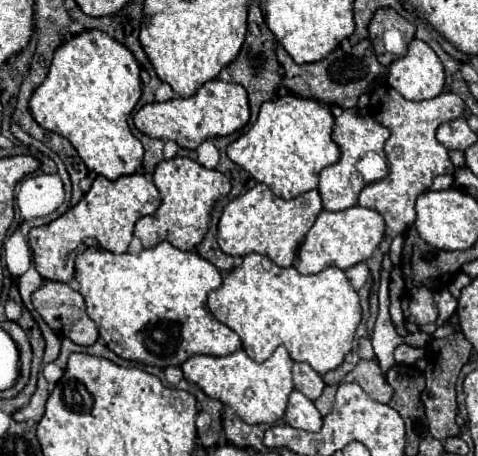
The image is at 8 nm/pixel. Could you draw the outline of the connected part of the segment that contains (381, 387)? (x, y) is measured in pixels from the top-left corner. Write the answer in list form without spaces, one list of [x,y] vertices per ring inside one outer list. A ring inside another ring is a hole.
[[[360,360],[358,366],[344,378],[346,382],[360,384],[376,402],[390,402],[394,396],[392,386],[386,382],[386,378],[380,372],[380,366],[376,360]]]

